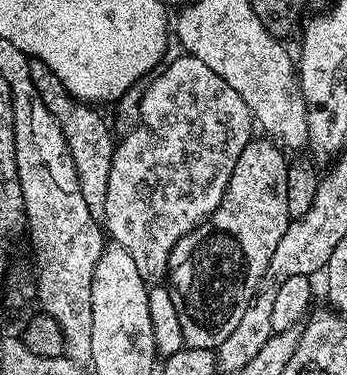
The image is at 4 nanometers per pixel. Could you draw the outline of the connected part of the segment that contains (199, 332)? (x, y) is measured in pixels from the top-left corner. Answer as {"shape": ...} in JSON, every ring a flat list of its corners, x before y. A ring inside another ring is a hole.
{"shape":[[261,139,265,140,250,140,243,154,239,156,239,162,235,164,235,170,217,209,183,238,179,238,179,242,173,247,169,259,171,267,167,273,167,287,174,300,186,345,216,346,235,331,235,326,239,326,239,321,243,318,243,310,247,310,271,262,271,254,275,254,275,246,279,246,279,238,283,238,289,225,287,174,290,161,272,139]]}

